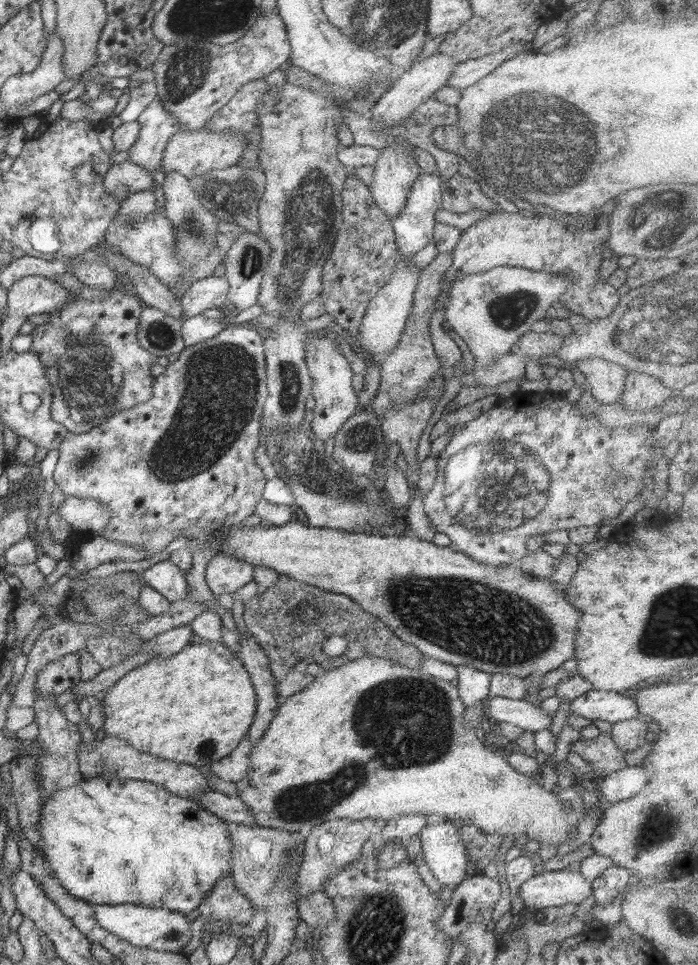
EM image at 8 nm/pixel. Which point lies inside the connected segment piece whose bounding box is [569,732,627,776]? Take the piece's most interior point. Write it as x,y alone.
601,753

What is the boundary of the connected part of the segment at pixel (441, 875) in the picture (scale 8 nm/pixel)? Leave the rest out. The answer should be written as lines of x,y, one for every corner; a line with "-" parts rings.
434,819
420,832
422,857
441,884
454,890
468,877
469,856
456,826

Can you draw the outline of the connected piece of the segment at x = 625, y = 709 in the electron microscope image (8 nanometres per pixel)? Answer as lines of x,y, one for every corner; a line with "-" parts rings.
590,689
588,692
581,694
570,703
571,712
577,714
586,720
606,720
606,722
617,723
623,720
630,720
639,713
639,708
636,706
634,699
624,697
622,693
594,690

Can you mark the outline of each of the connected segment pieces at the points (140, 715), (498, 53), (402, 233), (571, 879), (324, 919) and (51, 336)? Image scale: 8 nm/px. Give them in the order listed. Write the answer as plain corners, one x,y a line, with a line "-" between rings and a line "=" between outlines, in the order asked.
203,639
200,643
190,643
188,646
185,646
178,654
173,654
166,658
152,658
152,660
132,669
128,674
120,678
114,686
107,689
104,699
101,700
102,712
104,712
104,718
106,718
102,730
104,730
107,736
123,738
136,750
156,755
164,760
184,762
199,769
202,769
203,766
209,767
214,761
228,756
238,746
249,726
254,722
257,705
255,688
250,680
248,671
245,669
242,661
238,661
236,655
231,653
230,649
232,648
228,648
224,643
=
532,41
520,42
502,50
496,50
482,58
465,60
454,67
452,74
447,78
447,84
462,91
476,84
481,78
488,76
497,66
508,59
514,58
524,51
532,50
535,50
=
420,173
420,176
413,182
407,198
406,206
390,220
397,236
399,251
405,256
411,256
420,252
427,244
432,242
434,236
435,212
441,209
442,189
445,178
438,173
=
564,869
535,873
519,888
524,906
535,912
548,906
579,904
593,893
590,880
578,871
=
320,889
298,899
297,907
300,919
308,925
310,930
326,927
330,921
336,919
333,902
=
114,287
105,292
102,299
88,300
77,296
62,310
50,312
52,322
36,325
30,334
33,339
31,350
40,355
40,363
47,369
52,385
51,419
73,434
89,432
113,414
146,402
153,395
154,378
150,369
158,364
157,357
144,350
137,338
140,314
146,305
128,290

